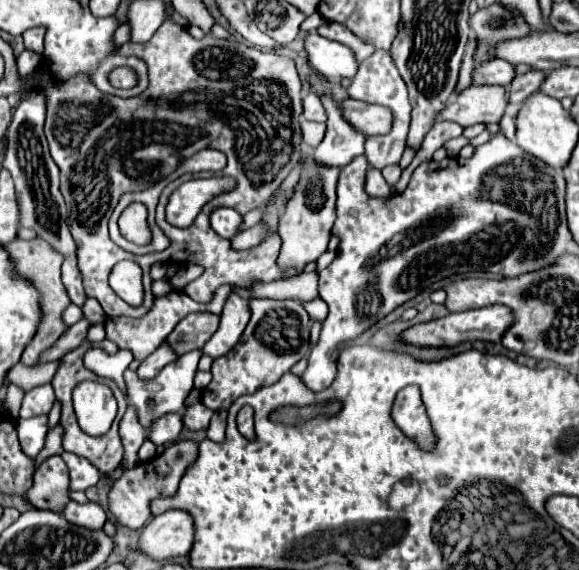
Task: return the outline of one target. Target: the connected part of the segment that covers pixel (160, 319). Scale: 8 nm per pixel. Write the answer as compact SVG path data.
M222 285L215 292L213 303L209 303L209 305L201 305L201 303L189 299L183 291L171 291L171 293L163 295L163 297L157 297L157 299L153 301L151 311L147 311L147 315L143 315L143 317L139 317L139 319L127 319L127 317L123 317L123 319L107 319L107 321L105 321L107 339L113 341L119 349L129 349L135 359L143 361L145 357L149 357L149 355L163 343L163 339L167 339L167 335L175 329L175 325L177 325L183 317L187 317L189 313L208 310L208 312L220 315L225 301L227 301L227 297L229 297L232 291L233 287L231 285Z

